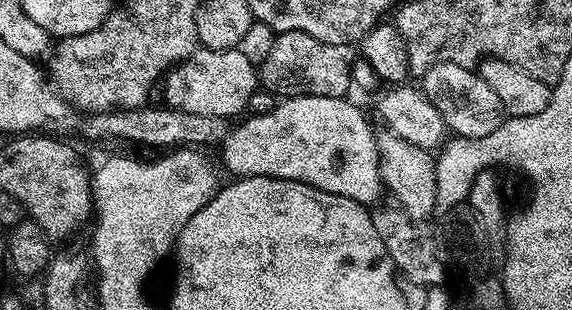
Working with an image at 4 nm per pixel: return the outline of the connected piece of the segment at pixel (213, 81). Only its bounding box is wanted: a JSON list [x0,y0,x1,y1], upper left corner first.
[163,47,258,120]

